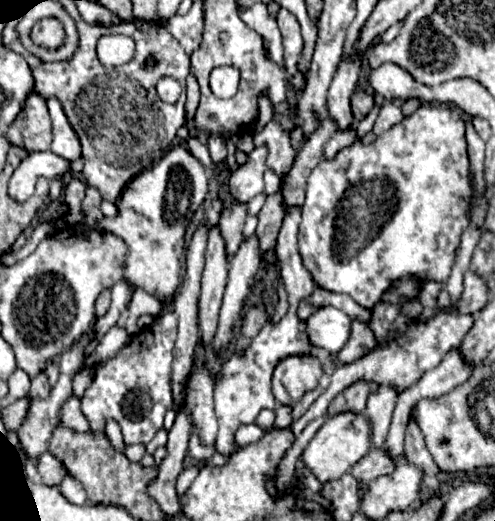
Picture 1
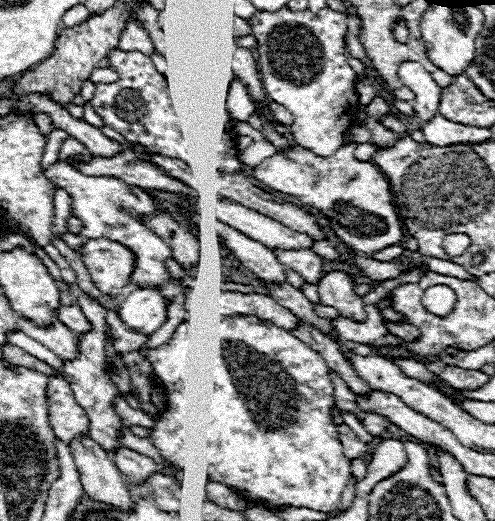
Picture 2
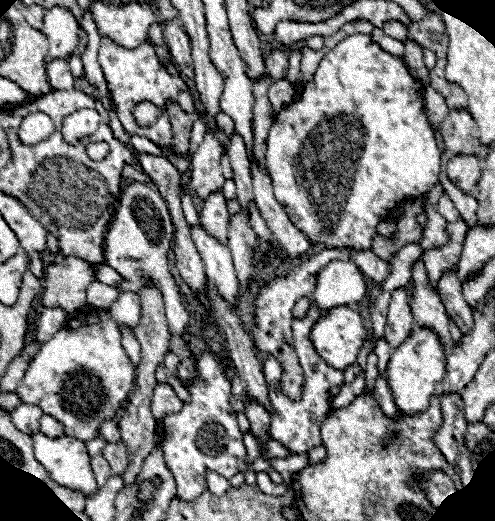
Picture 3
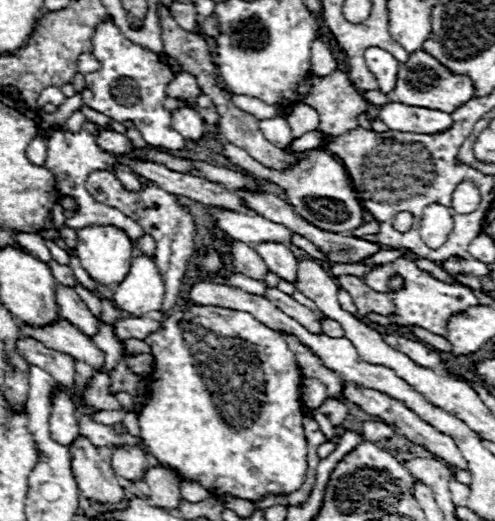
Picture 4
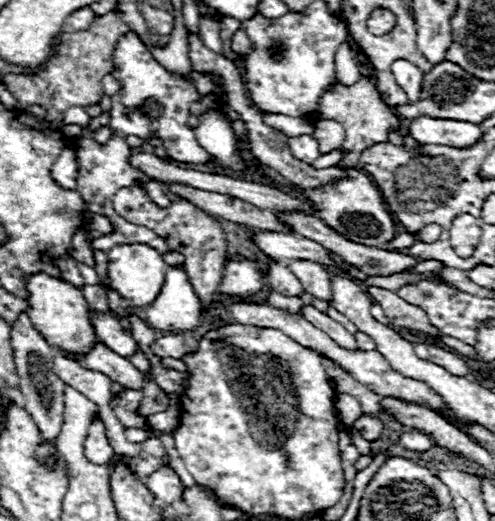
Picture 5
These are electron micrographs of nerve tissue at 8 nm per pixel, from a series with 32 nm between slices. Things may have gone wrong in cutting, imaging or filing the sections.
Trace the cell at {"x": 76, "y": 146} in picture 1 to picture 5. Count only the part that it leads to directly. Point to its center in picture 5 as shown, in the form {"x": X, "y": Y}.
{"x": 426, "y": 130}

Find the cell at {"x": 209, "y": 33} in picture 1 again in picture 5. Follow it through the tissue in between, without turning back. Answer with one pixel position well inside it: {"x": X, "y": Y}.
{"x": 454, "y": 312}

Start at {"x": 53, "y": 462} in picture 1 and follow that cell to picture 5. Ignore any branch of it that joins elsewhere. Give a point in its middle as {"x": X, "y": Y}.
{"x": 102, "y": 8}

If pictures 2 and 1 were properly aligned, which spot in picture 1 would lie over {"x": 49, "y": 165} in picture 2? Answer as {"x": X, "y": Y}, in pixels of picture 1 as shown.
{"x": 219, "y": 458}

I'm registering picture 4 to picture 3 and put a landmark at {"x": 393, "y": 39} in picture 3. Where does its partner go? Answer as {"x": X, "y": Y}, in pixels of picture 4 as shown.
{"x": 267, "y": 506}

